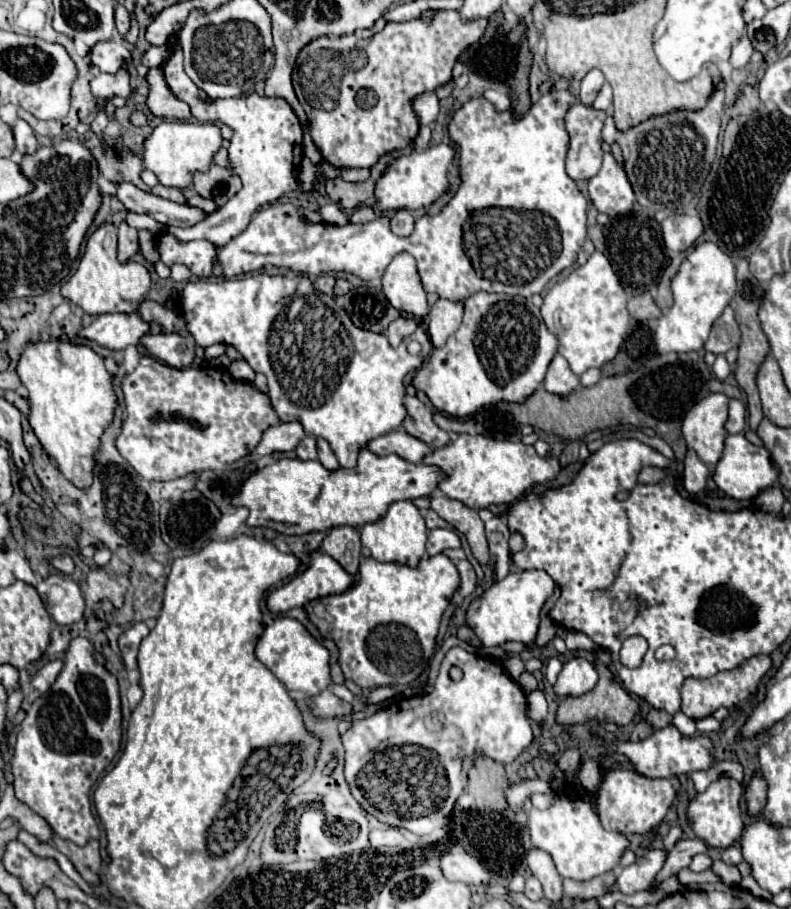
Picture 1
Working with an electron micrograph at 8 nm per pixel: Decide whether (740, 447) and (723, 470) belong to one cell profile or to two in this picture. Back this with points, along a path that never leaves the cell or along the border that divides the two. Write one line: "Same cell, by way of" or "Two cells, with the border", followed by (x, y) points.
Same cell, by way of (731, 459)

